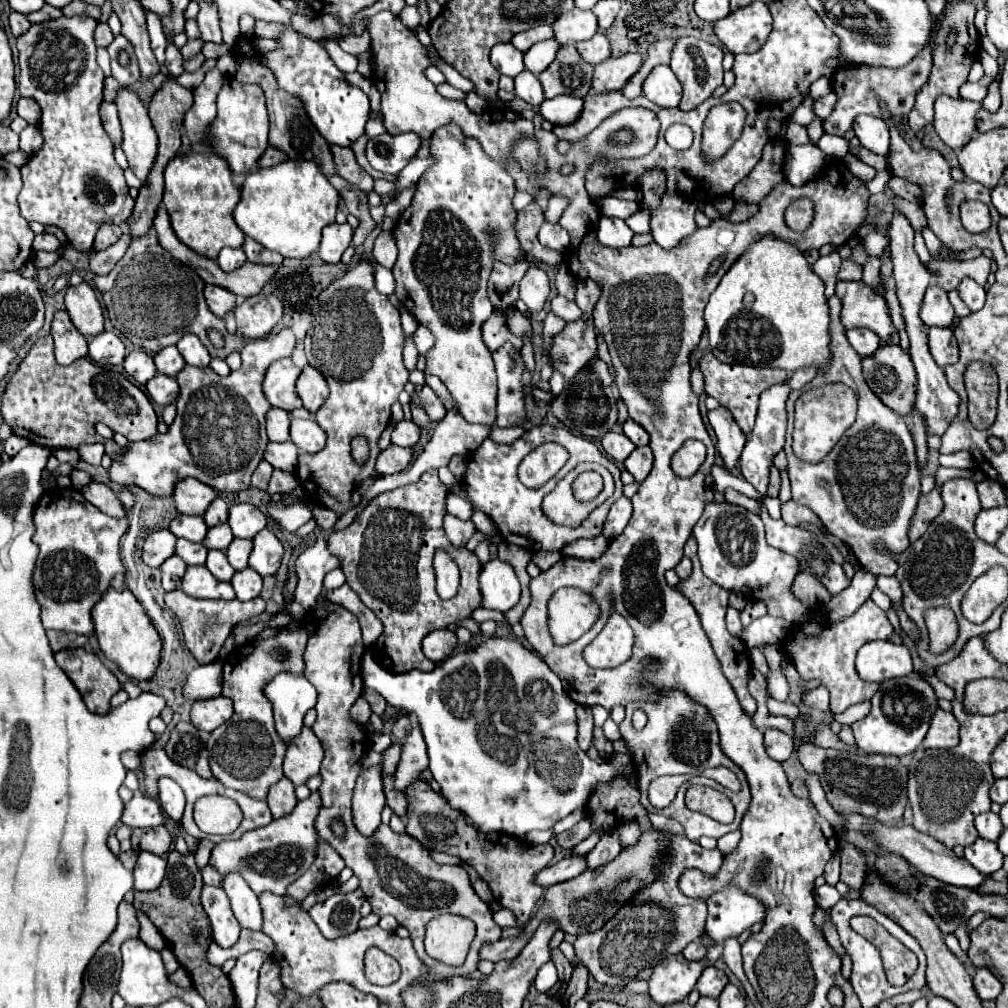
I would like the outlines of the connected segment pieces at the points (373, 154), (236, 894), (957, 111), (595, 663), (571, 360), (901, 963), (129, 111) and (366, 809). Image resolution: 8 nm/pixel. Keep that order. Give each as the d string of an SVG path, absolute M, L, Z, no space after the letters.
M400 133L400 135L378 135L368 141L366 157L376 171L398 175L408 161L420 149L420 137L416 133Z
M228 873L224 877L224 891L232 903L234 917L246 929L262 929L262 911L258 903L258 895L248 887L240 873Z
M940 95L934 105L934 129L940 139L952 149L962 149L976 133L976 113L980 107L974 101Z
M614 613L602 633L584 649L584 659L590 667L618 667L632 657L634 635L628 621Z
M586 319L566 323L564 331L554 337L554 345L546 357L552 357L554 369L558 369L568 381L574 379L580 369L598 357L598 341L592 319L590 323Z
M854 917L852 929L876 945L883 962L886 978L891 985L902 986L914 975L914 971L918 967L916 955L912 951L908 951L900 941L896 941L874 919L866 917L866 923L864 923L862 917Z
M130 89L118 91L116 105L124 131L122 149L128 157L130 169L146 185L148 173L156 161L156 151L158 151L158 137L150 123L148 107Z
M382 765L362 767L354 797L352 797L352 815L358 831L362 835L372 835L380 825L380 811L384 807L384 787L382 787Z

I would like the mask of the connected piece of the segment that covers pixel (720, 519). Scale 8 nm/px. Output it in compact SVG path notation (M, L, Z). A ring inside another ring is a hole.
M712 501L706 505L704 515L694 525L692 535L698 541L698 557L708 579L724 589L740 591L748 599L764 601L768 615L782 617L792 625L804 623L810 617L810 609L792 593L794 577L800 571L796 557L766 543L764 523L756 513L738 505Z

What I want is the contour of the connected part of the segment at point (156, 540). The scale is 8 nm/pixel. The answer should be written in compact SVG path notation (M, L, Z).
M168 529L152 531L144 541L144 553L142 559L150 567L160 567L168 557L174 555L176 537Z

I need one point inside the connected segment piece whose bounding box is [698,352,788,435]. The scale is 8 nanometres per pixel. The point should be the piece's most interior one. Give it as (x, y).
(737, 387)

